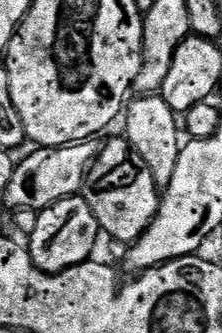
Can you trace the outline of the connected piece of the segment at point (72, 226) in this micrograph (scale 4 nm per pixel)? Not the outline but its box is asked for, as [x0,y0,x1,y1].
[27,194,101,274]

